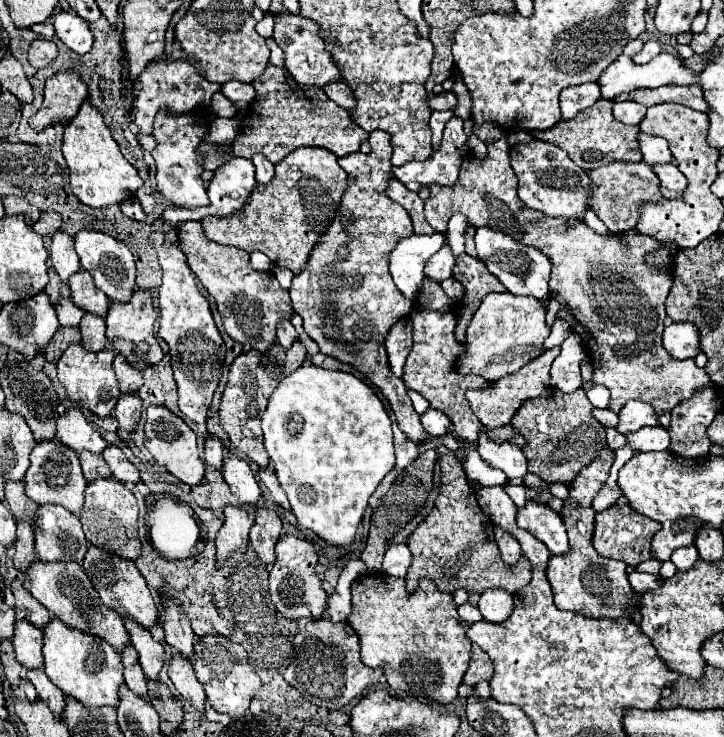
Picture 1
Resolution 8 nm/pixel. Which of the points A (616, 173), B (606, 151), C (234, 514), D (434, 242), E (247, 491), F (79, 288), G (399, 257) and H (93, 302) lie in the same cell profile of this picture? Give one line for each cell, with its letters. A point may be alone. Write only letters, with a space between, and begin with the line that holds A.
A
B
C
D G
E
F H

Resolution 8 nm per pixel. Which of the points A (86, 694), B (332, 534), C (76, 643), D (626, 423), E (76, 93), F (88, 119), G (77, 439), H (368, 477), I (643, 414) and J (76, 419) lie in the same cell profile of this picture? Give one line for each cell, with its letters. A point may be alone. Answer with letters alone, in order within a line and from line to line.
A C
B H
D I
E
F
G J

